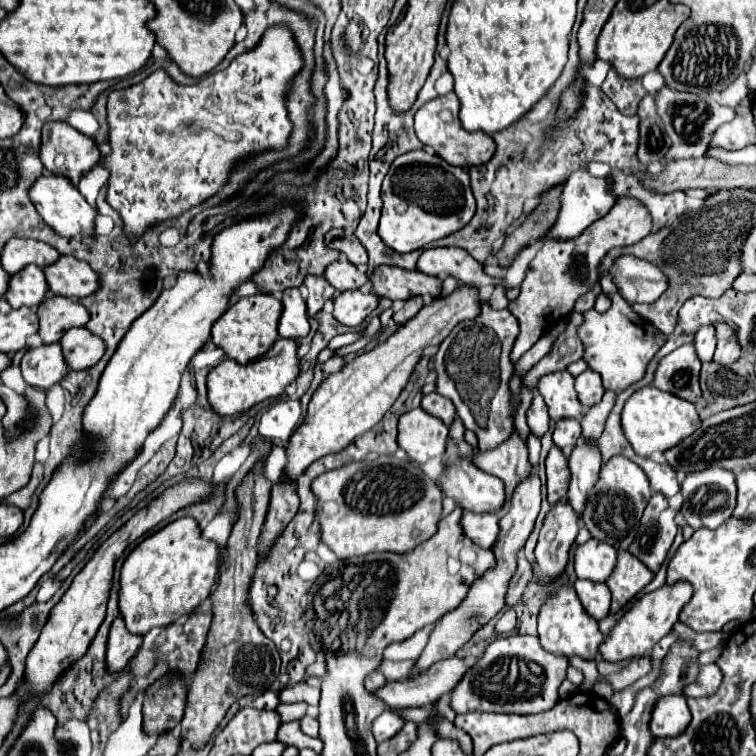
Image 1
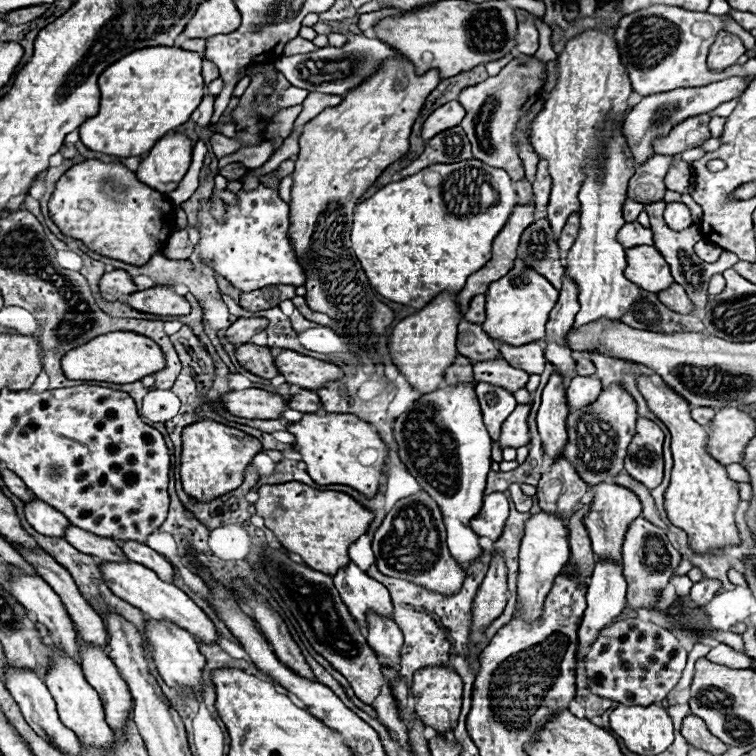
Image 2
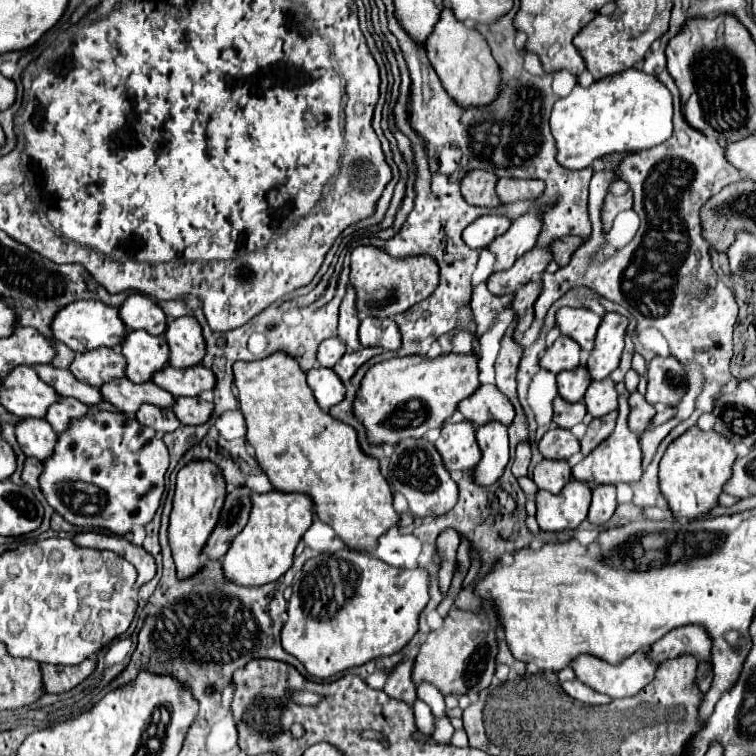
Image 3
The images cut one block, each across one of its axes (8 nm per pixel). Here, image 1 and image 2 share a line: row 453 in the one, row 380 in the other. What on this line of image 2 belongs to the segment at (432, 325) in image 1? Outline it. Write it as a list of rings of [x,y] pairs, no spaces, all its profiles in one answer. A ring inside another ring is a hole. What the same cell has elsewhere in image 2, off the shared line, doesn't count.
[[[280,350],[276,354],[276,366],[288,384],[296,384],[306,390],[318,390],[328,382],[344,378],[340,366],[298,354],[294,350]]]

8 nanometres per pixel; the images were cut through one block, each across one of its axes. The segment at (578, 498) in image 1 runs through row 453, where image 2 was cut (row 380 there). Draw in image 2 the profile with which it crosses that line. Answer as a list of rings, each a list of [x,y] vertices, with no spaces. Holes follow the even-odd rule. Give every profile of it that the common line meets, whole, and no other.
[[[578,376],[570,382],[570,388],[566,390],[566,400],[568,400],[568,406],[570,408],[584,408],[584,406],[590,406],[598,400],[602,392],[602,384],[598,382],[598,378],[586,378],[586,376]]]

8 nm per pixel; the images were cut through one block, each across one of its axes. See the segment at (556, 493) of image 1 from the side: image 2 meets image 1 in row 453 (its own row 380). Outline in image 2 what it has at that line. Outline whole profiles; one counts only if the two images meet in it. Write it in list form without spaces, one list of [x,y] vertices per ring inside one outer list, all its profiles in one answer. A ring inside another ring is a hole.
[[[554,372],[544,388],[542,404],[536,416],[538,434],[542,438],[542,448],[552,460],[558,460],[566,446],[566,440],[568,440],[566,438],[566,418],[568,418],[566,390],[562,386],[562,376]]]

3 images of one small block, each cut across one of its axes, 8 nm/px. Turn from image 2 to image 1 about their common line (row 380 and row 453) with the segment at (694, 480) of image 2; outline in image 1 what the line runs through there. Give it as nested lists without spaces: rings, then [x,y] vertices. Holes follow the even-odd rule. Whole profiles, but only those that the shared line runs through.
[[[646,386],[634,392],[634,396],[630,396],[630,400],[624,404],[622,426],[624,426],[624,434],[628,442],[632,444],[634,452],[640,456],[650,456],[652,452],[666,452],[678,446],[678,442],[682,442],[686,436],[698,430],[700,416],[694,404],[670,392],[662,392],[654,386]]]

